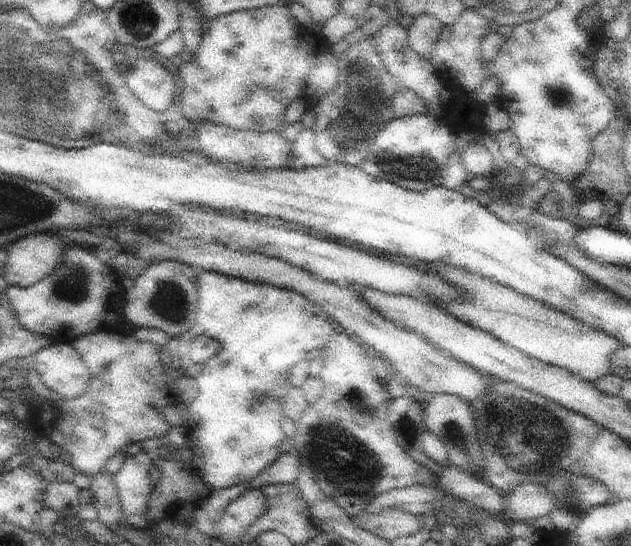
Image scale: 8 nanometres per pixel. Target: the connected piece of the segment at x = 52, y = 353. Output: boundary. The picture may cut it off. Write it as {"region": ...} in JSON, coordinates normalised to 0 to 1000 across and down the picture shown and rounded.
{"region":[[[116,628],[71,634],[51,661],[65,698],[101,729],[124,729],[141,712],[144,679]]]}

